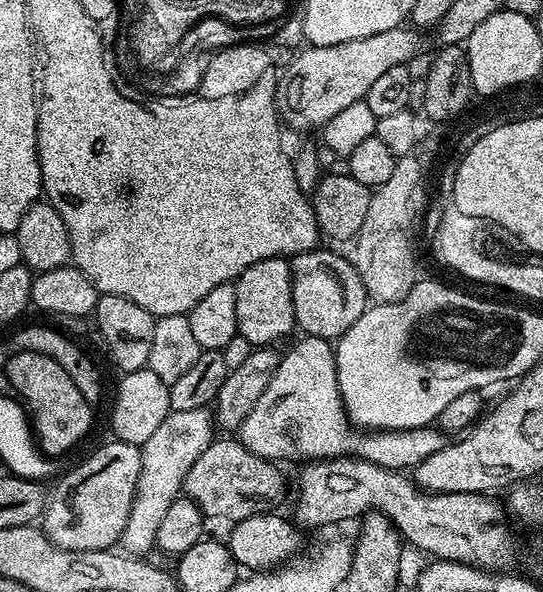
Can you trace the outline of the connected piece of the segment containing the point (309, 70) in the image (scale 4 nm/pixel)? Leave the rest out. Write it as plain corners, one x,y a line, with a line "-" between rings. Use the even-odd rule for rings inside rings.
403,25
396,29
384,29
384,33
372,33
372,37
360,37
352,41
340,41
340,45
324,45
323,47
307,46
298,56
289,60
290,68
284,71
284,119
294,127
321,128
336,113
349,111
365,100
369,89
388,69
404,66
411,62
410,58
418,51
417,30

